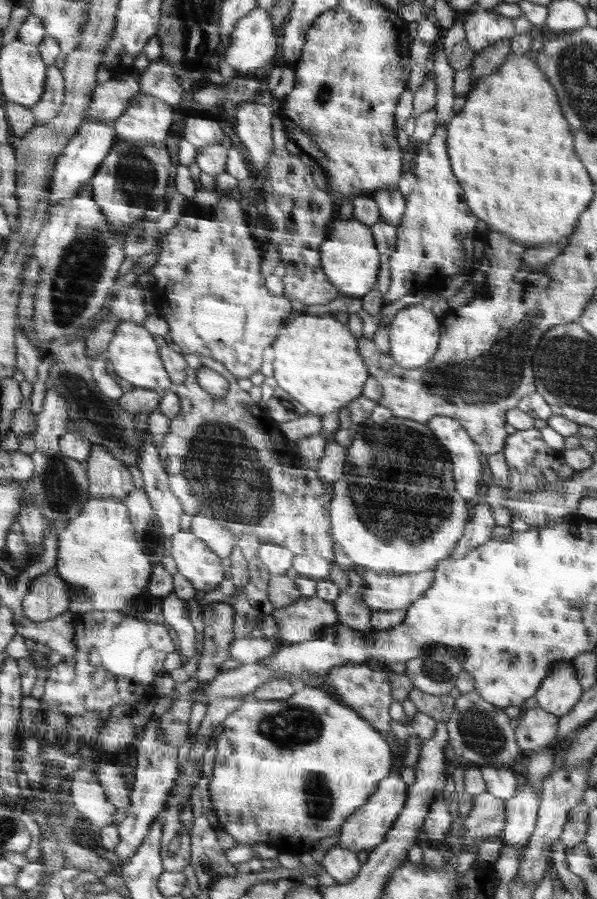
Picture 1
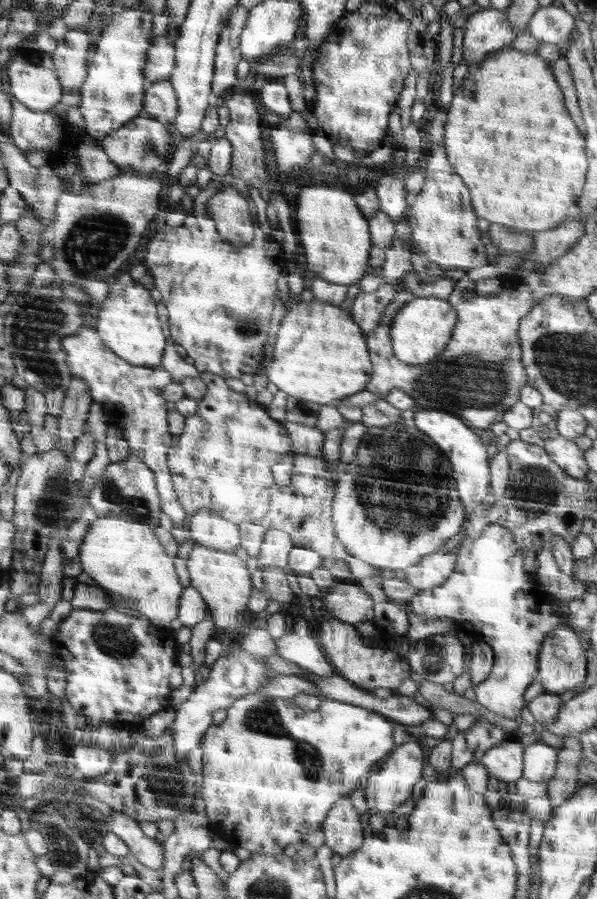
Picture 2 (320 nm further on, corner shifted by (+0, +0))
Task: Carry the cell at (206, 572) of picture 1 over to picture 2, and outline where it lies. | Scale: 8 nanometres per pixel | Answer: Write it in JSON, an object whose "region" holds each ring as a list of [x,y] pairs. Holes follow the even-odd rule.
{"region":[[[195,542],[187,559],[187,569],[190,575],[190,584],[205,600],[213,624],[222,630],[224,628],[226,630],[240,628],[246,622],[246,612],[249,612],[250,616],[250,611],[246,610],[246,604],[250,602],[252,582],[250,582],[250,574],[246,570],[246,564],[233,552],[219,551]]]}

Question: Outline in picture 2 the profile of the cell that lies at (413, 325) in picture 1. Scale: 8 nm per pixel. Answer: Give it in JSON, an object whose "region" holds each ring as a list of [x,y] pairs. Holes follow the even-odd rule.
{"region":[[[415,297],[396,314],[391,324],[391,345],[397,358],[406,364],[426,364],[438,356],[448,344],[457,321],[457,310],[442,298]]]}

